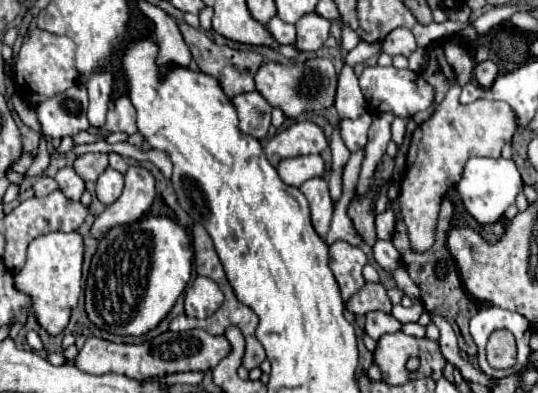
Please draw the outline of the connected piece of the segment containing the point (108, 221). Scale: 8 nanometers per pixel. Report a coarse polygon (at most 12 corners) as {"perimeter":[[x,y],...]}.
{"perimeter":[[129,166],[123,194],[95,220],[93,236],[139,220],[153,204],[155,176]]}

